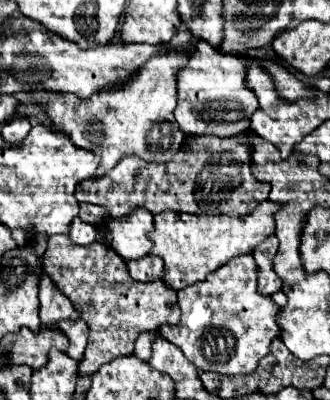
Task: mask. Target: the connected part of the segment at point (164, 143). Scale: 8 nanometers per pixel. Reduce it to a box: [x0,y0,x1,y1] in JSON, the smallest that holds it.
[34,25,198,179]

